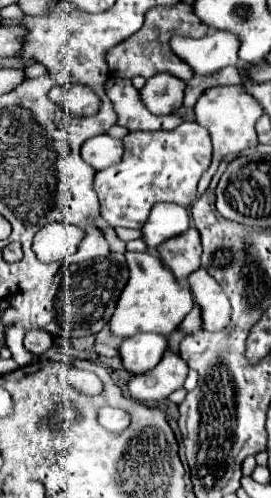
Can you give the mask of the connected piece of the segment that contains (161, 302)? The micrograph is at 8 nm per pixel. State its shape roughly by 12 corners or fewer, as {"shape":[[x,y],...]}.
{"shape":[[125,253],[109,327],[169,335],[193,295],[157,255]]}

